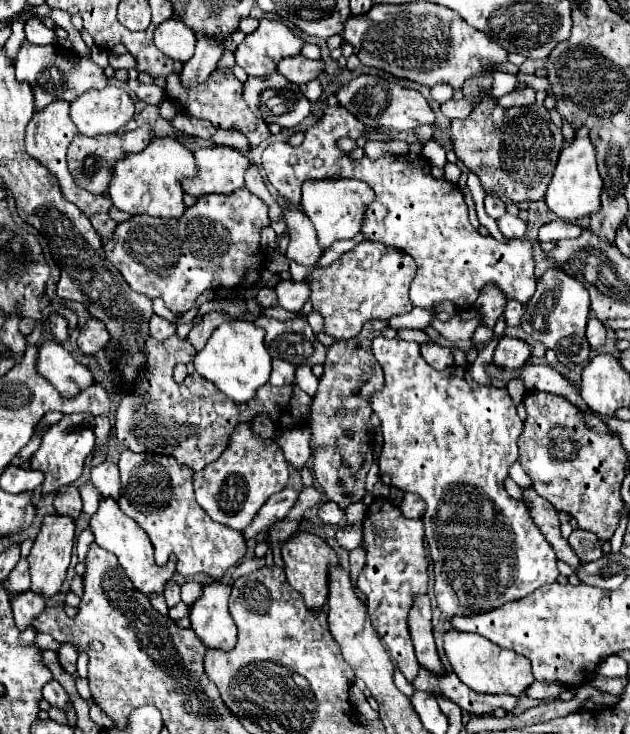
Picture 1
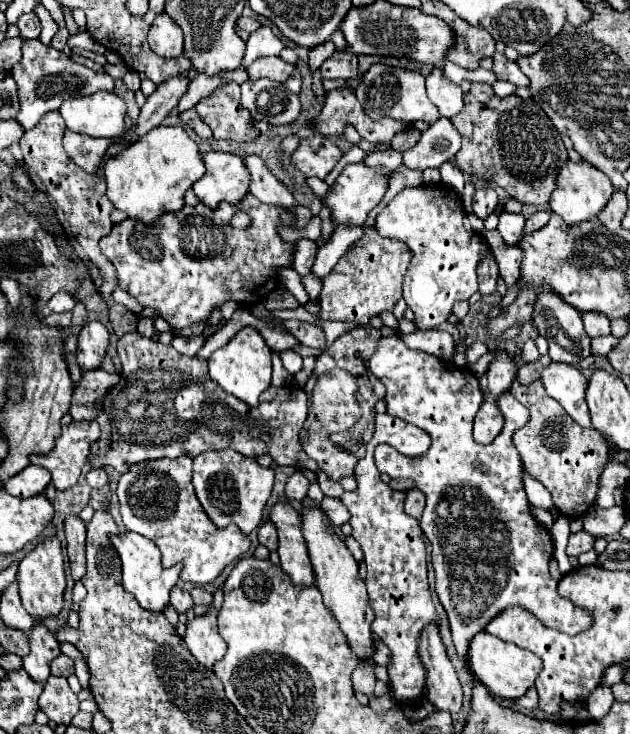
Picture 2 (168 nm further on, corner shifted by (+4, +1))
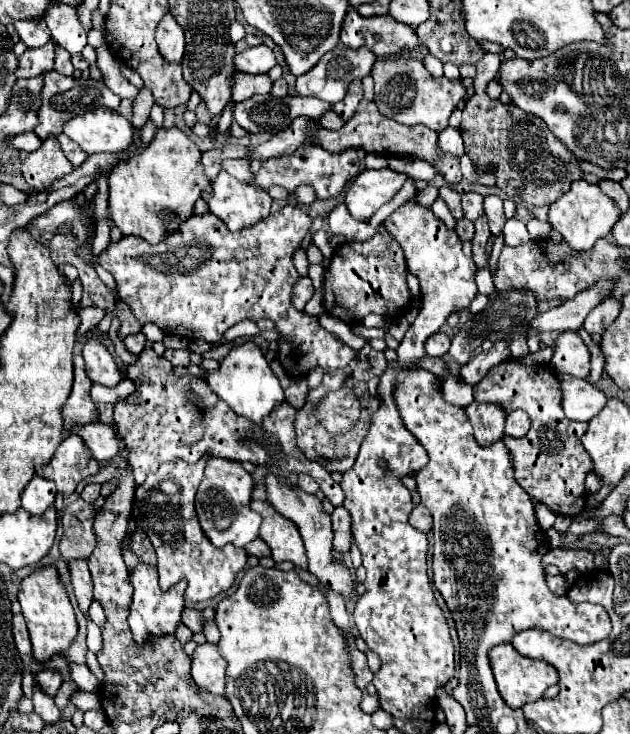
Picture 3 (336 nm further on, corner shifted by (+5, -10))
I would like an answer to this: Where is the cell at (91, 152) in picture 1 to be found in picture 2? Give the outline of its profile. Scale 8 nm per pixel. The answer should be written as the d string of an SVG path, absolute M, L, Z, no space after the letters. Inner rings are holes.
M66 130L66 134L64 134L66 154L70 156L70 160L74 164L84 168L84 172L88 172L88 174L94 174L100 168L104 156L106 156L106 150L112 144L114 144L114 140L96 140L90 136L80 136L78 132L70 132L70 130Z

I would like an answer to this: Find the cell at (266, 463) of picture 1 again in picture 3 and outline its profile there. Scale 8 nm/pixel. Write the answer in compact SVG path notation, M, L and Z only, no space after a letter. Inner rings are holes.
M213 457L207 463L205 477L197 489L195 511L203 533L215 547L223 547L227 543L233 543L235 547L245 547L247 543L257 539L261 517L249 509L251 493L253 493L253 479L237 461Z

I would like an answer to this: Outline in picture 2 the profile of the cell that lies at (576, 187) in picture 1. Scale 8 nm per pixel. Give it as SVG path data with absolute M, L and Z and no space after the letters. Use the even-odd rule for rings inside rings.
M568 160L558 172L556 188L554 188L548 204L550 204L552 212L556 212L566 224L578 224L578 222L594 218L606 206L612 192L614 192L614 186L608 180L608 176L604 176L604 172L596 170L594 166L590 166L584 160L580 160L580 162Z

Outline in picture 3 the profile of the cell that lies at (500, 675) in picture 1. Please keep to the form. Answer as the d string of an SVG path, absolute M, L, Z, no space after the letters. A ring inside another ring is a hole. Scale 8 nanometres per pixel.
M509 643L493 647L489 651L489 657L491 657L491 669L495 675L499 693L511 709L523 707L523 703L529 703L529 701L537 701L547 687L551 687L559 681L557 671L551 663L541 661L541 659L527 659L527 657L519 655L519 651L515 651L515 647L511 647Z

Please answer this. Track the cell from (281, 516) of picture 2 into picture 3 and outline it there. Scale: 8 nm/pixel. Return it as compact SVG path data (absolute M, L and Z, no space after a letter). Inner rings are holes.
M253 499L249 507L263 517L259 537L269 545L271 557L275 561L291 561L295 567L307 569L305 547L303 547L303 541L295 523L279 515L267 501Z

